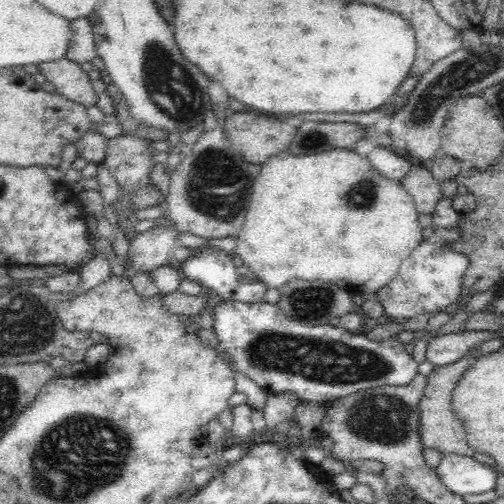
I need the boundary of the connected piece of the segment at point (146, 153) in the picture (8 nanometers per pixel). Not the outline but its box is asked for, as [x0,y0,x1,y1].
[104,135,164,209]

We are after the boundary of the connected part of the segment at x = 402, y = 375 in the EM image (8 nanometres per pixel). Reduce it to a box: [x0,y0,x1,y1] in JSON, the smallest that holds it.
[210,299,419,404]

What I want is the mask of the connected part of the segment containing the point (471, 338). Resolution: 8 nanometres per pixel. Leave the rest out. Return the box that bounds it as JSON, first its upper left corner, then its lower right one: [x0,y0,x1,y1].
[425,330,498,367]

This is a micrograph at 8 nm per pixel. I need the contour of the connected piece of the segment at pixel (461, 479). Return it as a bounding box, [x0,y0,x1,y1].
[435,454,496,497]

